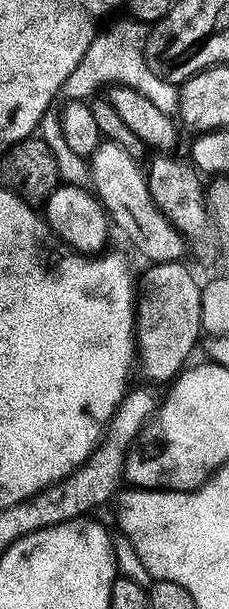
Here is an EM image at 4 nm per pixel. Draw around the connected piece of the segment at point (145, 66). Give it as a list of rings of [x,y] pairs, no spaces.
[[[132,18],[117,23],[108,31],[102,31],[95,38],[82,62],[74,70],[73,76],[63,86],[62,93],[66,101],[90,101],[102,87],[123,85],[139,91],[163,114],[175,118],[181,112],[181,92],[178,85],[161,78],[149,65],[145,52],[146,27]]]

